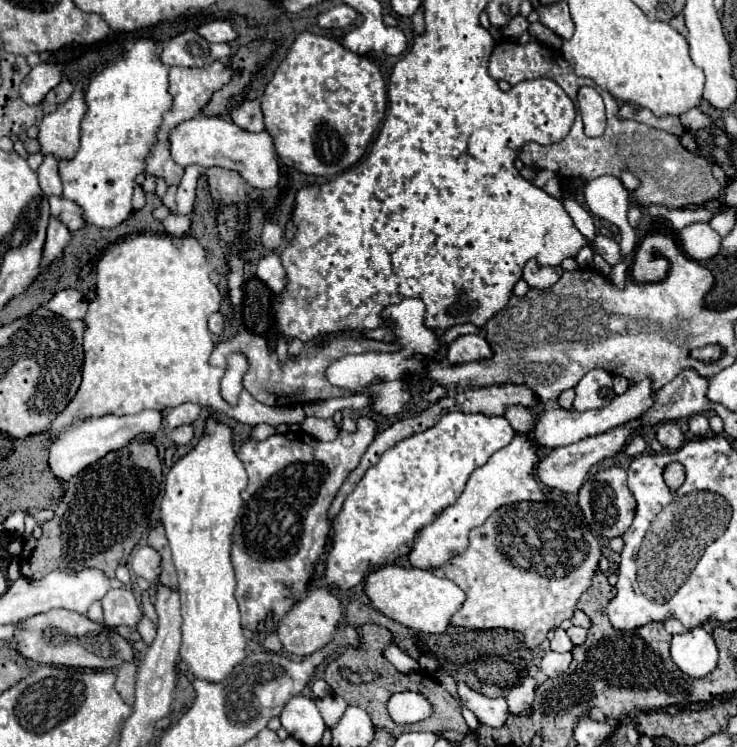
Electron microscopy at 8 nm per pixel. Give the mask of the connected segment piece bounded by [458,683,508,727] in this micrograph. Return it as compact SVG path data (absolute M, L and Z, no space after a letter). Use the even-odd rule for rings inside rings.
M458 683L458 695L462 703L488 727L500 727L506 721L508 715L508 705L506 697L484 697L476 691L472 691L466 683Z

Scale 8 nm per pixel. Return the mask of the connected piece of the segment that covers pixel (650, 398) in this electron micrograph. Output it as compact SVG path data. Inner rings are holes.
M644 379L644 383L632 383L626 393L622 395L616 395L612 399L612 403L608 407L602 407L602 409L596 409L596 411L576 411L576 409L552 409L552 411L544 411L534 429L530 431L530 437L534 437L534 441L540 445L540 447L562 447L562 445L570 445L570 443L576 443L584 437L592 437L592 435L600 435L604 431L610 431L618 425L624 425L632 419L638 419L644 411L648 411L648 407L652 407L654 403L654 391L652 391L652 379Z

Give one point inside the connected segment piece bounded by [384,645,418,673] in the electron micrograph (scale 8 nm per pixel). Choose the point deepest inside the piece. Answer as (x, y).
(404, 664)

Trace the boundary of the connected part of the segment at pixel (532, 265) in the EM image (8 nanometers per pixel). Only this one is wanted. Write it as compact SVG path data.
M528 261L524 267L524 281L534 289L552 287L562 275L562 267L540 267L536 261Z

